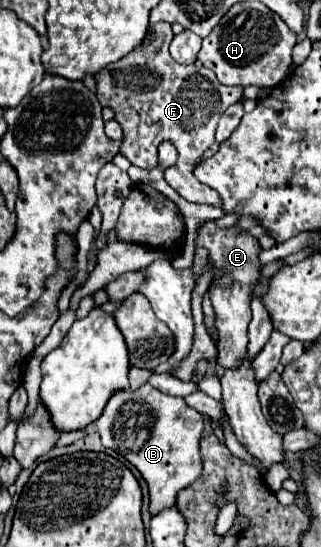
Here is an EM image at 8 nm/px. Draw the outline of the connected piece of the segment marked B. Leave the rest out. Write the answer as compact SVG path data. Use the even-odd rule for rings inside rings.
M145 382L137 390L117 390L111 394L103 414L95 420L95 430L105 448L125 456L147 480L151 514L175 504L177 492L191 486L201 476L199 442L203 438L205 418L183 398L167 396Z

